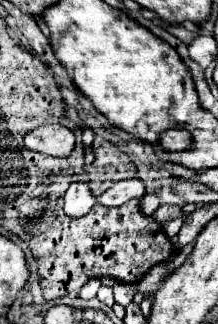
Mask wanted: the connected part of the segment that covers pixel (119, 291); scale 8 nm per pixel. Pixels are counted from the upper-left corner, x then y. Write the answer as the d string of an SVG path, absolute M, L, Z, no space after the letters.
M120 284L114 286L114 300L116 300L116 304L128 306L132 302L132 298L134 298L134 294L126 286L120 286Z

